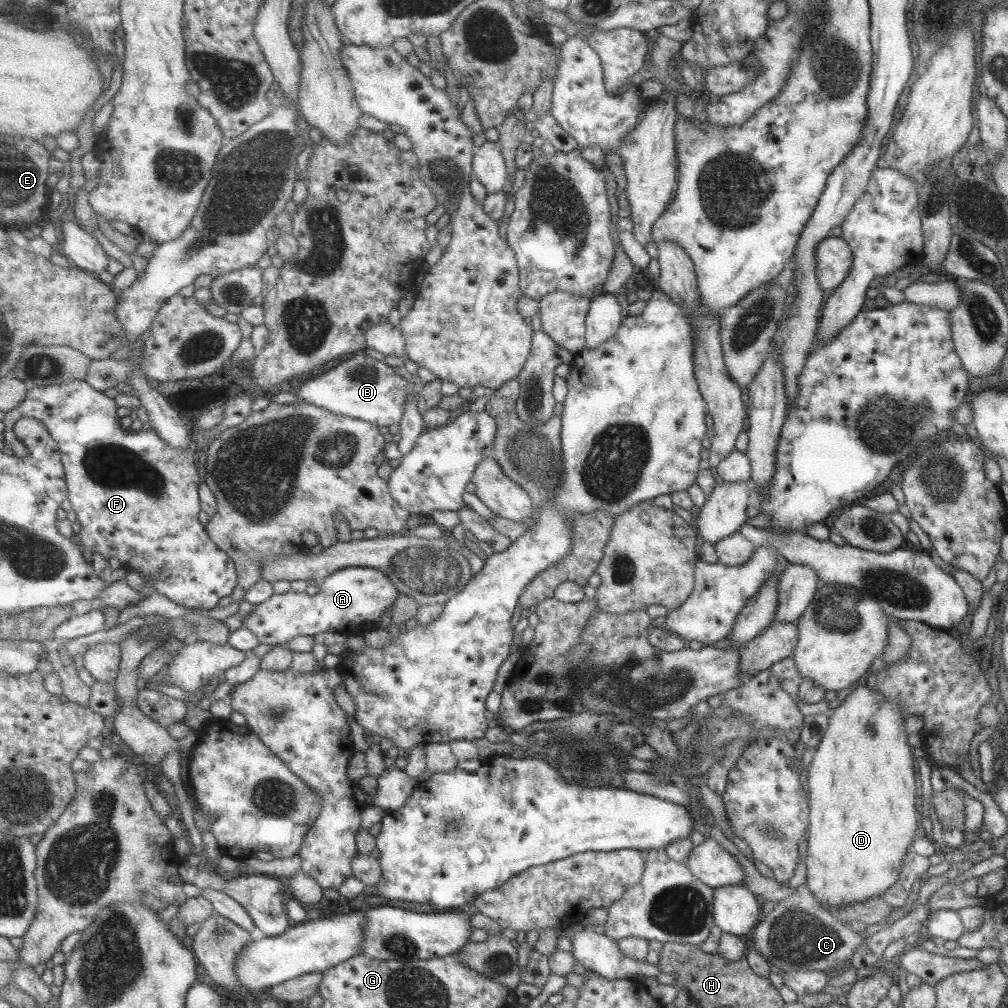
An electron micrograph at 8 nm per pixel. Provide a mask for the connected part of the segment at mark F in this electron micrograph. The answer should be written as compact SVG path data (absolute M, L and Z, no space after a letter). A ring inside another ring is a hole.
M72 380L71 382L63 384L51 384L49 386L36 386L30 389L27 398L15 408L15 412L9 412L5 418L5 442L9 446L13 446L13 426L19 418L24 416L33 417L41 421L47 430L52 434L54 439L59 443L60 451L62 452L62 462L66 466L66 479L68 484L69 496L68 500L71 502L71 508L76 513L76 520L81 524L81 531L76 535L75 540L83 551L87 554L89 552L96 552L104 558L108 559L115 556L125 568L136 568L143 573L145 578L151 577L156 584L157 590L176 602L182 604L189 609L202 608L209 610L216 608L221 598L230 596L238 585L238 567L232 556L225 552L222 548L215 544L215 541L210 537L210 533L206 529L206 525L198 519L198 514L201 512L201 498L199 498L199 487L201 485L201 476L199 476L199 468L195 466L195 457L193 450L178 450L173 448L170 444L163 440L160 434L153 429L142 429L133 431L129 428L121 428L121 417L117 416L117 408L119 408L118 401L115 398L109 398L107 394L103 394L99 389L93 388L86 380Z

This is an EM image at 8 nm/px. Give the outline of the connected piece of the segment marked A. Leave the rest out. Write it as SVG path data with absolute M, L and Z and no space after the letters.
M349 567L338 570L328 576L321 583L318 593L311 595L306 591L293 592L291 590L281 594L274 594L269 600L256 605L242 621L242 625L253 631L263 644L283 644L291 642L298 636L315 636L319 632L336 631L349 635L361 635L378 626L379 620L385 612L392 608L402 592L398 586L381 569L373 567Z

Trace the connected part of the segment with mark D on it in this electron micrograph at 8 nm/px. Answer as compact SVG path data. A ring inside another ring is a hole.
M866 685L858 686L851 694L843 695L844 699L841 705L833 708L828 713L828 724L823 737L819 740L815 752L808 764L807 777L807 794L809 802L809 824L806 834L806 852L804 863L806 866L804 885L810 893L818 900L818 903L823 908L828 906L844 906L844 904L852 904L852 902L861 902L868 898L879 897L892 884L895 884L898 879L898 874L901 870L902 860L905 853L909 850L912 844L914 835L917 834L917 810L915 810L918 802L919 783L917 781L916 761L909 744L907 744L907 735L903 729L903 720L905 717L901 715L901 703L897 701L885 701L885 697L881 693L871 689Z

